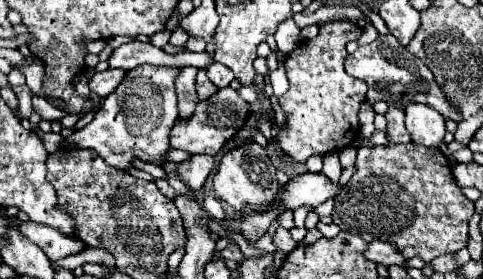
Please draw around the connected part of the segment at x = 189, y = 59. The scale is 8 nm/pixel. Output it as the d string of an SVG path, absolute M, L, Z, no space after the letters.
M133 41L127 45L121 45L119 49L115 49L115 53L109 59L109 65L121 67L121 69L135 69L137 65L149 63L149 65L161 65L161 67L205 67L211 61L209 53L177 53L177 55L167 55L163 49L149 45L149 43L141 43L141 41Z

